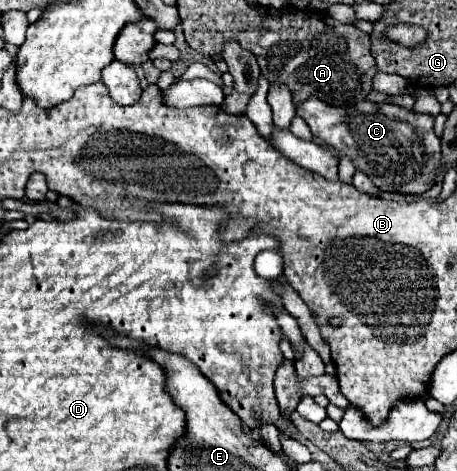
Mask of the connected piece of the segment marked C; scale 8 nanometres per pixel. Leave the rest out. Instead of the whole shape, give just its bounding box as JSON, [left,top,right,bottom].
[296,99,440,193]

